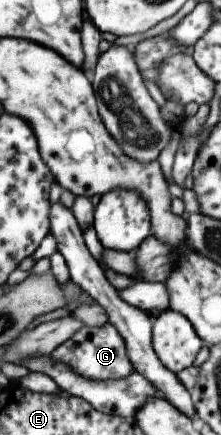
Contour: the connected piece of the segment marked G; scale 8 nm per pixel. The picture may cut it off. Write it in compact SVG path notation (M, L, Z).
M109 322L100 327L84 326L67 342L53 350L51 360L67 364L75 374L92 381L115 381L127 378L134 371L123 338L119 336L117 328Z

